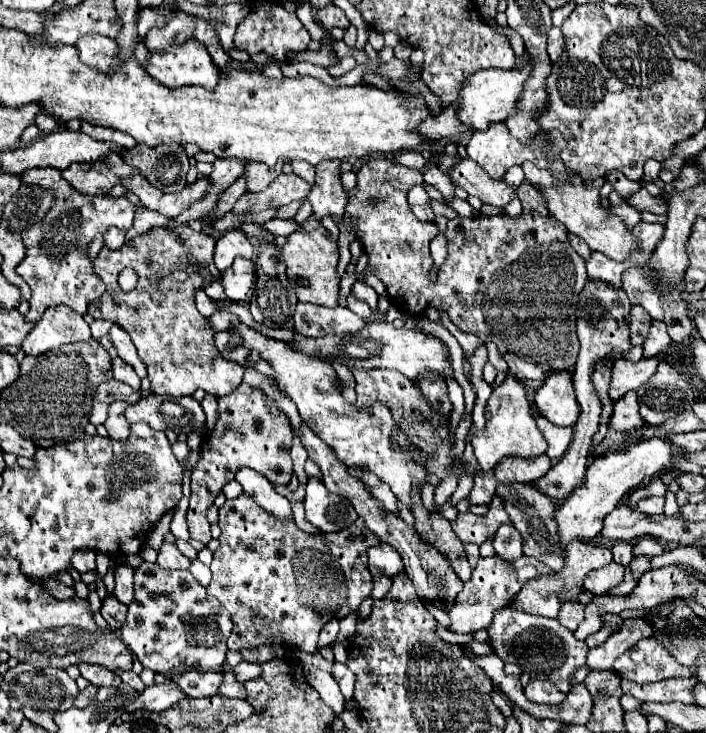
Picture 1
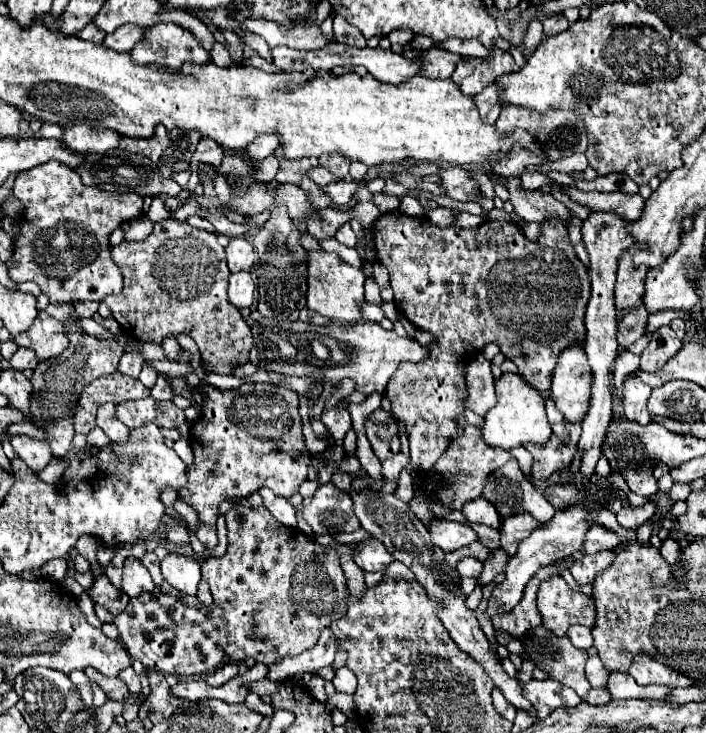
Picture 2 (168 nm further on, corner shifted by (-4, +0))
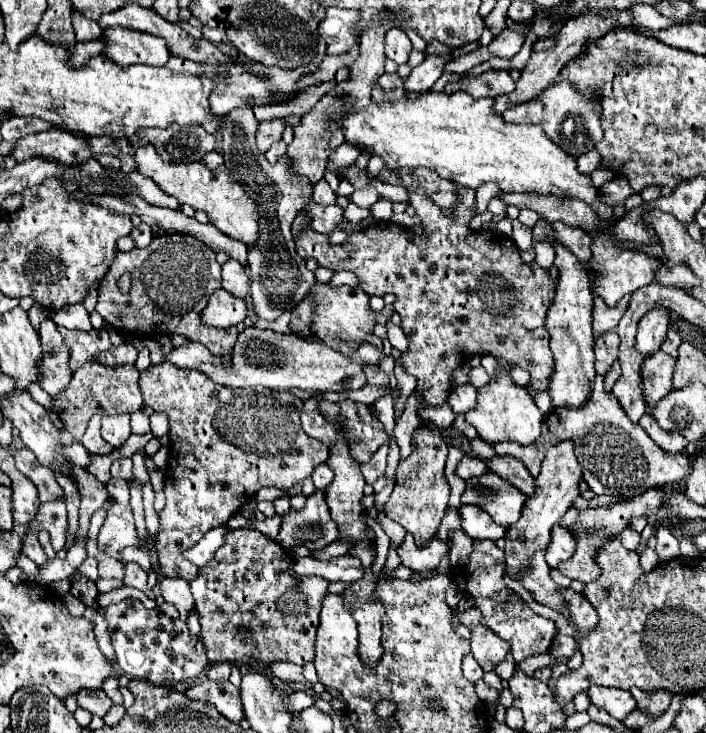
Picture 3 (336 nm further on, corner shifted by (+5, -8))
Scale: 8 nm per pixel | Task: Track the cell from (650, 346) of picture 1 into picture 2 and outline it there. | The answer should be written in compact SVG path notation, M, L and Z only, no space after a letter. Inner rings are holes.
M669 325L657 329L651 337L649 347L641 353L641 371L661 369L661 365L665 365L665 361L669 361L681 347L683 343L677 339Z

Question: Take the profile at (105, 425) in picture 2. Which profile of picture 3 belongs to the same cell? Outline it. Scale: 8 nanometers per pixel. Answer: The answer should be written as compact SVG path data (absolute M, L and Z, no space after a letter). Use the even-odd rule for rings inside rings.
M94 415L88 423L88 429L84 433L84 437L80 439L80 443L86 447L86 451L94 453L94 455L108 455L114 451L112 445L108 445L102 435L100 435L100 415Z

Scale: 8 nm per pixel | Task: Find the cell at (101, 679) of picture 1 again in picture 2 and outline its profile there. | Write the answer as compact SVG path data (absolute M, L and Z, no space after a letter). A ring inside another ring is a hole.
M85 669L85 675L89 677L89 681L97 683L105 691L105 695L109 699L113 699L113 701L123 701L127 697L127 693L129 693L125 681L121 681L119 677L111 679L111 677L105 677L105 675L101 675L101 673L93 671L93 669Z

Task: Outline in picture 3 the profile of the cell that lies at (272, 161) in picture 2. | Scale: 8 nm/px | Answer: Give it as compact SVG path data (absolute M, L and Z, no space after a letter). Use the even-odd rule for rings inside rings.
M278 141L278 143L272 145L264 155L266 155L266 159L268 159L270 163L276 163L284 153L286 153L286 143L284 143L284 141Z

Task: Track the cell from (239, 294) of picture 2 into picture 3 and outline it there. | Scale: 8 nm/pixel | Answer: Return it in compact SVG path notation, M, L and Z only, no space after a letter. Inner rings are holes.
M218 289L216 293L212 293L202 317L204 323L210 327L234 327L246 319L246 303L240 297L234 297L232 293Z

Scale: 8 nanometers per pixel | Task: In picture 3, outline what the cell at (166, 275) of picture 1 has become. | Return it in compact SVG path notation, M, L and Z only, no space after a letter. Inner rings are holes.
M166 233L154 237L148 249L132 249L126 253L116 251L112 267L98 289L96 311L120 333L140 333L142 337L182 335L188 341L202 343L216 357L230 357L238 329L208 327L200 319L208 297L216 289L220 289L220 263L216 261L216 253L194 237ZM124 273L130 273L132 277L132 287L128 293L122 293L118 287L118 279Z

